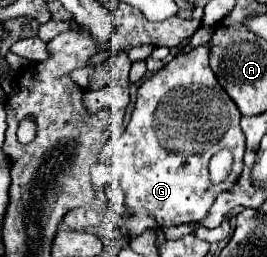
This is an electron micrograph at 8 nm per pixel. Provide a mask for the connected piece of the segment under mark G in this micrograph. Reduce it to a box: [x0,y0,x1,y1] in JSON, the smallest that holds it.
[116,43,246,237]

